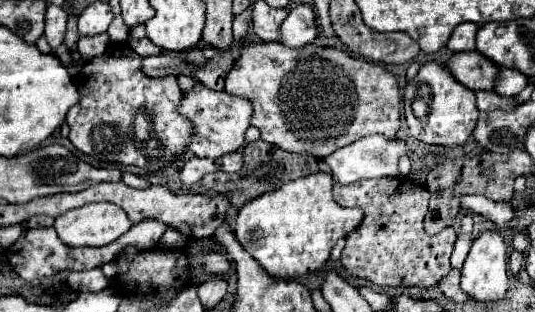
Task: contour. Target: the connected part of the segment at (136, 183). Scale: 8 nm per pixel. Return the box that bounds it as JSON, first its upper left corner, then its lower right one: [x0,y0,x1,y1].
[121,172,151,188]

